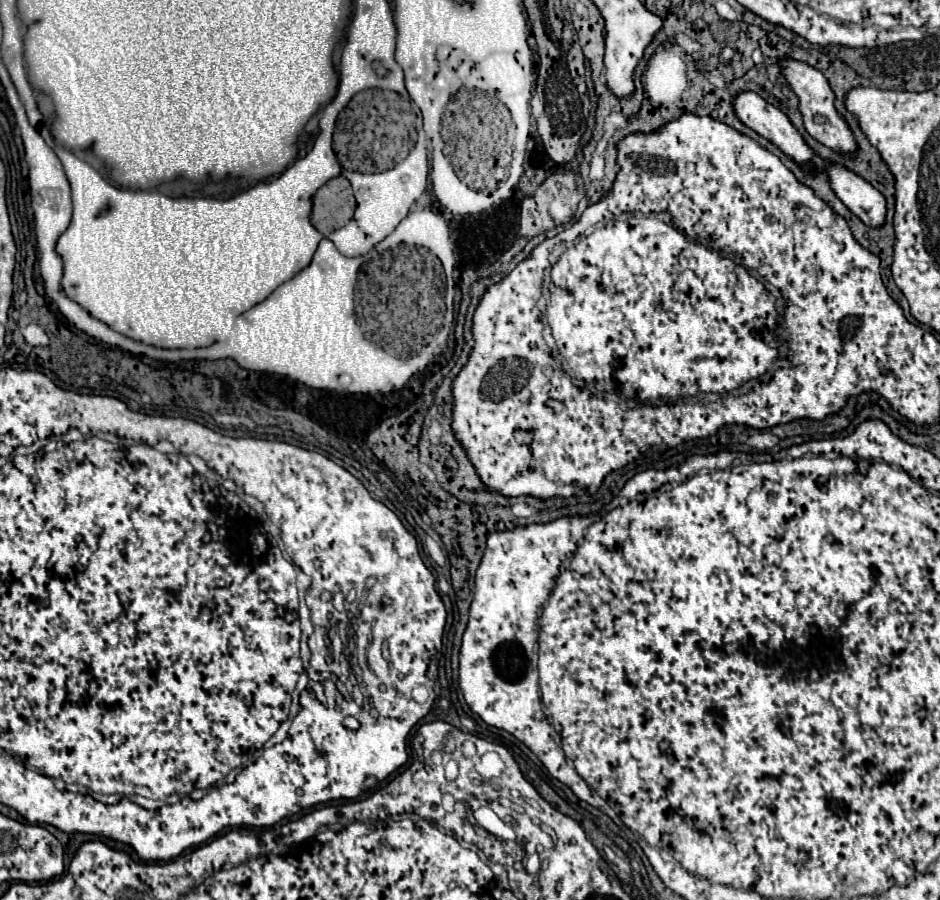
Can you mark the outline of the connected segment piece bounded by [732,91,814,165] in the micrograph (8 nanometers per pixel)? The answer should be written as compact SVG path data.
M754 91L738 93L732 101L732 107L736 111L736 117L746 127L772 141L780 151L784 151L796 163L810 165L814 155L812 149L806 145L802 135L778 107L766 103Z

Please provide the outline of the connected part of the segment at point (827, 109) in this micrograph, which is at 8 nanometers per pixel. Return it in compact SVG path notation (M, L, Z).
M782 57L778 59L778 65L780 65L780 71L782 75L786 77L786 81L790 83L792 91L798 95L798 101L800 101L800 113L804 117L804 127L806 131L820 143L824 143L826 147L830 149L838 149L840 153L846 153L846 151L854 151L856 149L856 141L854 141L854 135L852 131L848 129L846 121L842 119L842 115L834 109L834 93L832 89L828 89L828 81L826 77L810 67L808 63L802 63L802 61L796 61L796 59L790 59L790 57Z

